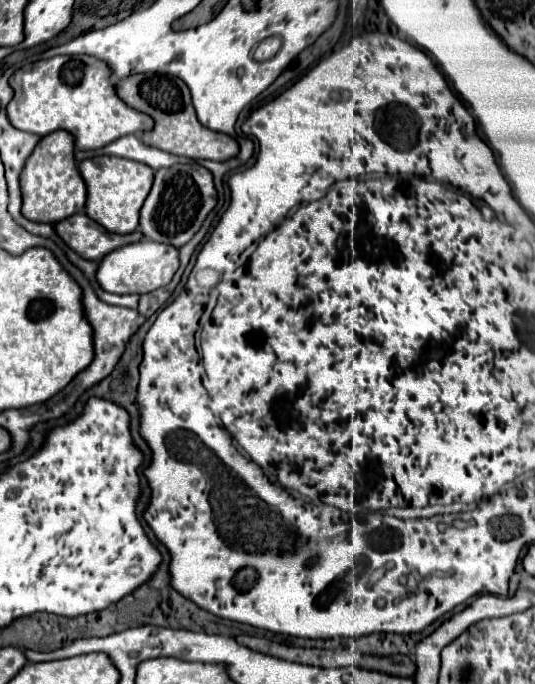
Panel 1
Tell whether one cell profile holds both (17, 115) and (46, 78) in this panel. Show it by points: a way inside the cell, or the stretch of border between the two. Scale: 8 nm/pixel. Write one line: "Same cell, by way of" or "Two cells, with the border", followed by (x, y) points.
Same cell, by way of (37, 102)

